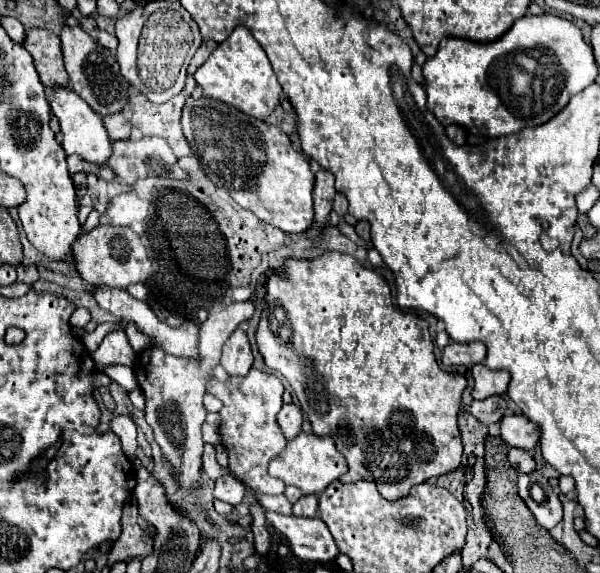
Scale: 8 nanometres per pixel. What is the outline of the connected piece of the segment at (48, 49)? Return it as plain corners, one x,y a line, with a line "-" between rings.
29,28
23,40
23,46
33,56
33,64
37,68
37,74
43,86
53,88
55,84
59,86
69,84
69,76
63,66
61,40
57,34
43,28

